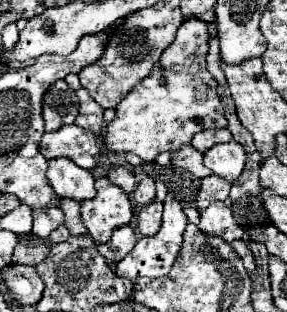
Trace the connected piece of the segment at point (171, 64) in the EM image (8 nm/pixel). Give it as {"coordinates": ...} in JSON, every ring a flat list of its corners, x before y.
{"coordinates":[[190,18,178,28,174,42,162,52,150,76,116,106,116,118,102,132,104,146,110,152,132,152,144,162,152,162,160,152,178,150,206,128,228,128,216,94,216,80,206,70,206,44,206,22]]}

